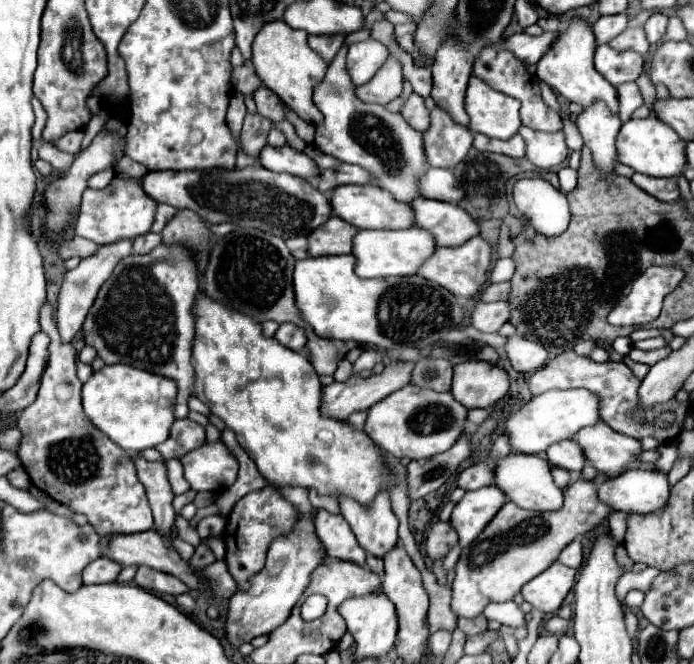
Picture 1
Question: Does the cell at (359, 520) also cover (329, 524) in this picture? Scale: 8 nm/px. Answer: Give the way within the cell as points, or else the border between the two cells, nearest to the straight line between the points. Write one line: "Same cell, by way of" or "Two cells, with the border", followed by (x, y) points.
Two cells, with the border (341, 514), (350, 524), (352, 533), (356, 536), (360, 547), (367, 553), (367, 556)

